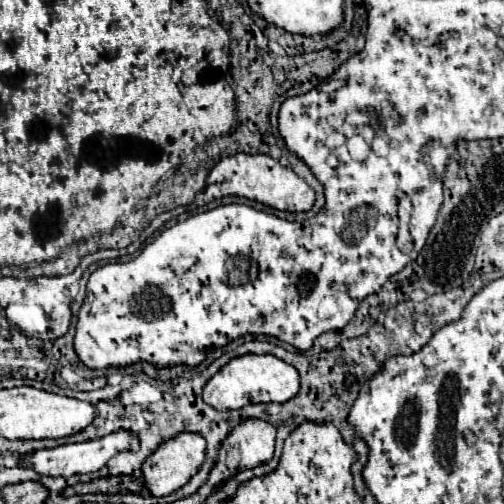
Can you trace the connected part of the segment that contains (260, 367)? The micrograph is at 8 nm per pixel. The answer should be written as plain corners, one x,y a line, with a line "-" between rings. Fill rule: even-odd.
245,354
239,358
233,358
229,364
225,364
203,388
203,402
213,406
215,410
235,410
243,408
247,404
259,404
259,402
277,402
283,404
291,400
301,386
299,372
283,362
277,356
271,354

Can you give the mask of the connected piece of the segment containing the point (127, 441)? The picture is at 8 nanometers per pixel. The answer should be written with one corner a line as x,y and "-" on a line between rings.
117,430
111,432
99,440
89,440
89,442
81,442
81,444
63,444
51,450
39,450
33,452
31,456
23,456
21,464
27,464
31,468
35,468
37,472
43,472
47,476
71,476
71,474
87,474
87,472
95,472
99,468
103,468
107,464
107,460
119,452
131,450
131,440
137,438
135,432
131,430

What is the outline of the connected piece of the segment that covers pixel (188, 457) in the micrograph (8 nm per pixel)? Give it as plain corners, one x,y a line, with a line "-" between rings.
183,432
183,436
175,436
175,440
167,440
167,444
163,444
163,448
159,448
159,452
155,452
155,456
147,460
147,464
143,464
145,486
151,490
153,496
169,496
177,492
181,486
185,486
191,480
191,476
199,472
205,460
205,450
207,450
207,442
199,434

